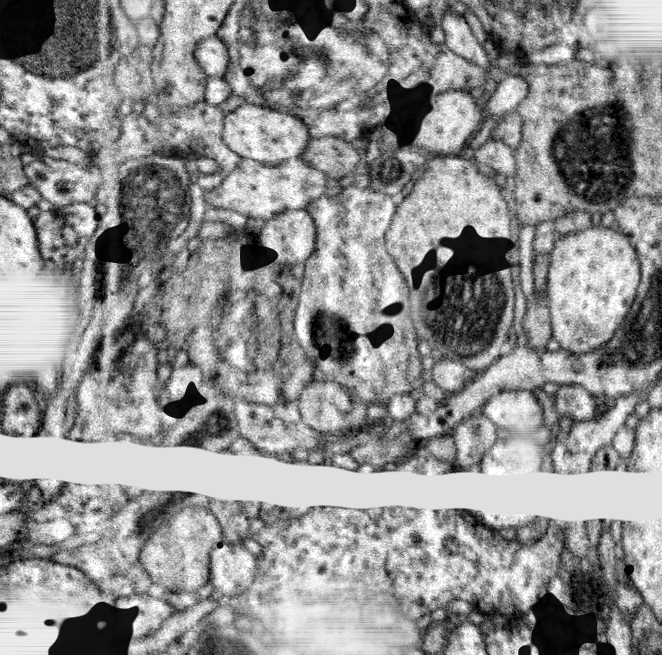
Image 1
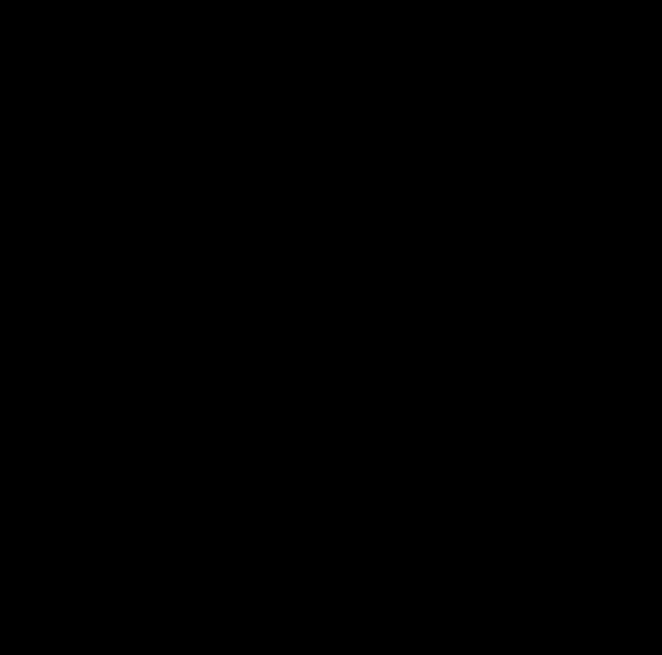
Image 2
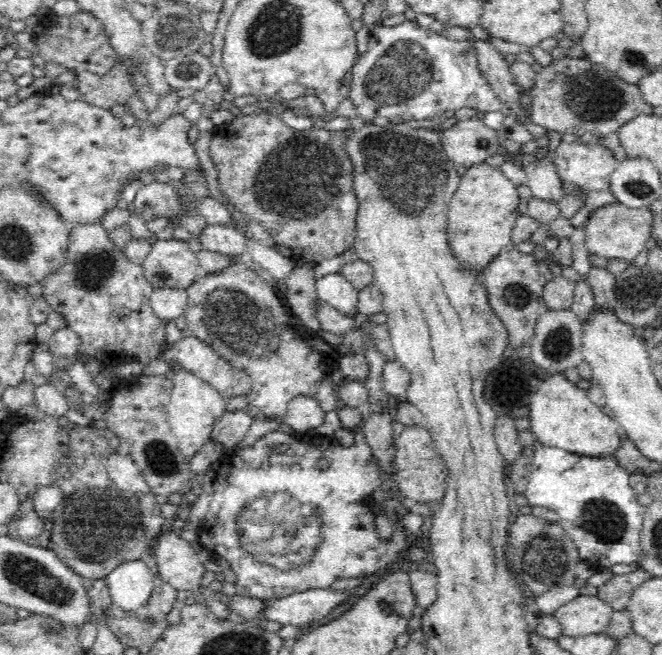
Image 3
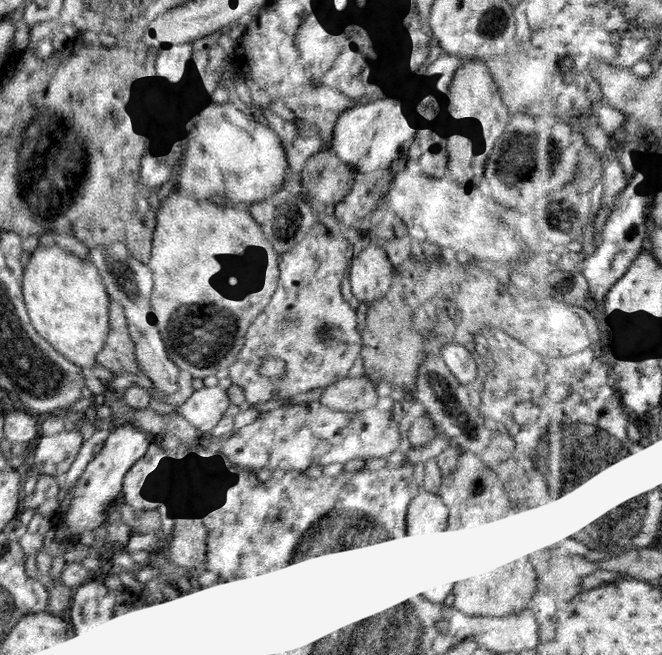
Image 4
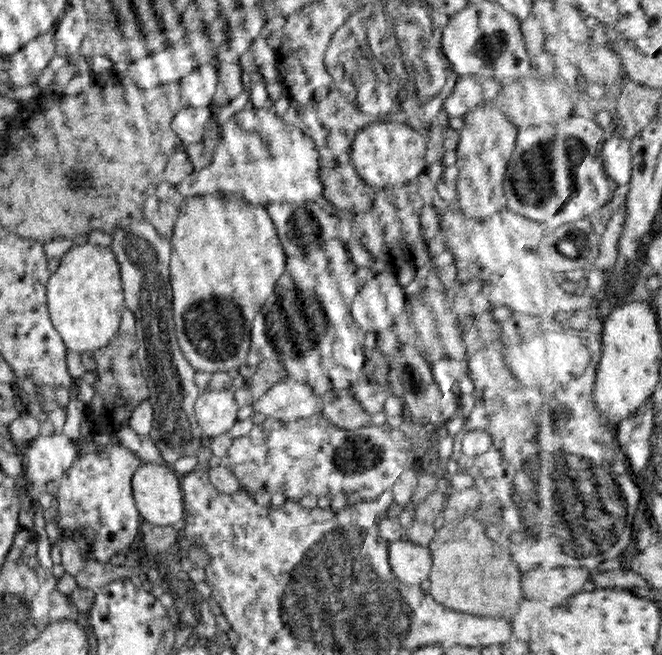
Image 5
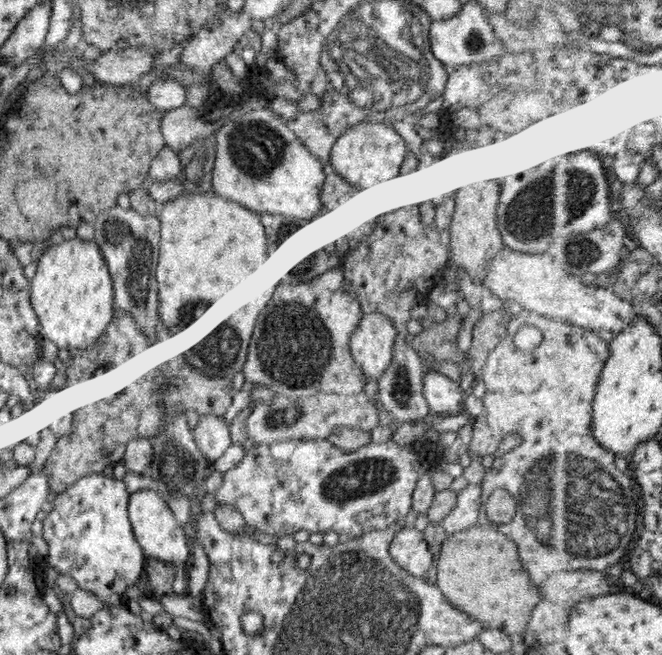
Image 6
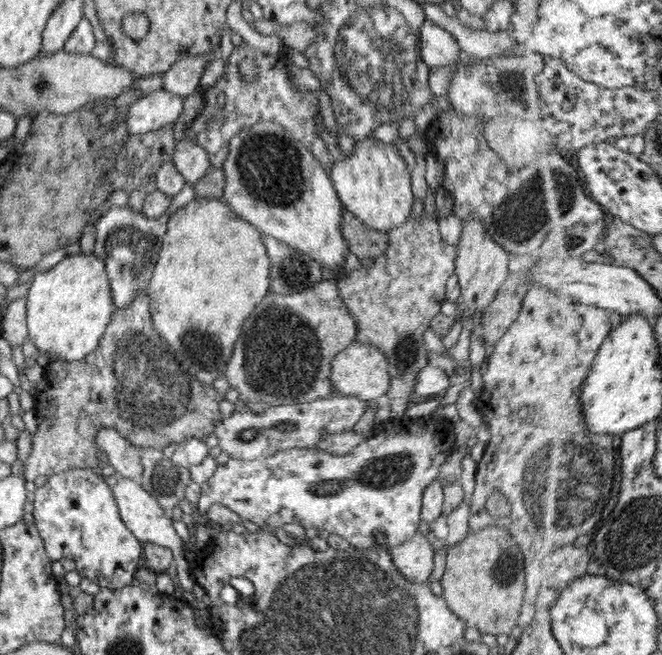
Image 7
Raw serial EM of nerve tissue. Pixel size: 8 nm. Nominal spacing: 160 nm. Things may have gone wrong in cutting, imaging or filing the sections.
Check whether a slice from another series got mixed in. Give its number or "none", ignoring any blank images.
3

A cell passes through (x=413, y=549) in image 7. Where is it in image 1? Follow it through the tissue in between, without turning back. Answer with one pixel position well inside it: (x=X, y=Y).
(x=233, y=568)

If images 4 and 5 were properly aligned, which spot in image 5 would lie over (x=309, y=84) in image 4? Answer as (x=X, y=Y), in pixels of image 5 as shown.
(x=332, y=98)

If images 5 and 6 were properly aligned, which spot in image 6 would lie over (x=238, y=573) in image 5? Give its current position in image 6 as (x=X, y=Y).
(x=243, y=610)

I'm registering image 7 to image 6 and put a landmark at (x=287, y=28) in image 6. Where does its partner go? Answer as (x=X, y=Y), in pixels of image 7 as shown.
(x=289, y=32)

